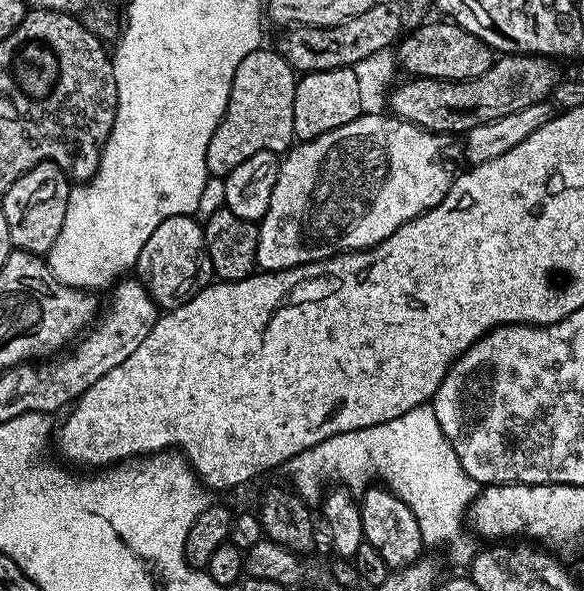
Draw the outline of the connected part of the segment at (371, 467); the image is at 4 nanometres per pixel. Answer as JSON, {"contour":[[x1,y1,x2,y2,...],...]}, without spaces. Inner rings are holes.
{"contour":[[430,405,423,407,415,407,410,409,410,413,402,413,402,417,394,417,394,421,386,421,385,423,379,423,378,425,370,425,366,429,354,429,350,433,338,433,334,437,330,437,326,441,322,441,318,445,314,445,310,449,306,449,302,453,298,453,290,462,286,465,286,471,292,474,292,480,290,480,290,486,296,494,302,496,305,501,313,501,312,499,319,500,321,496,325,494,326,488,337,479,341,488,347,489,353,493,363,493,368,490,372,479,377,475,379,482,383,486,387,487,389,491,394,492,401,501,405,503,410,509,410,513,414,513,414,517,418,521,418,529,422,533,422,541,425,548,431,549,431,547,444,547,447,543,452,543,460,535,460,530,465,530,466,516,469,507,472,506,473,501,476,500,478,494,478,484,469,477,466,473,466,469,462,469,462,461,458,461,458,453,454,453,452,446,446,441,446,437,442,433,442,425,438,425,438,417,434,417,434,409]]}

